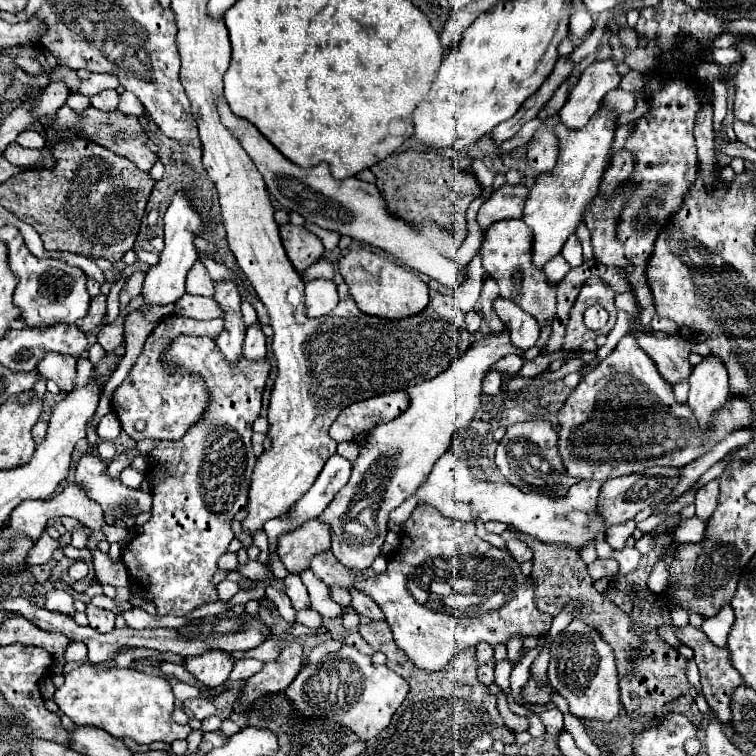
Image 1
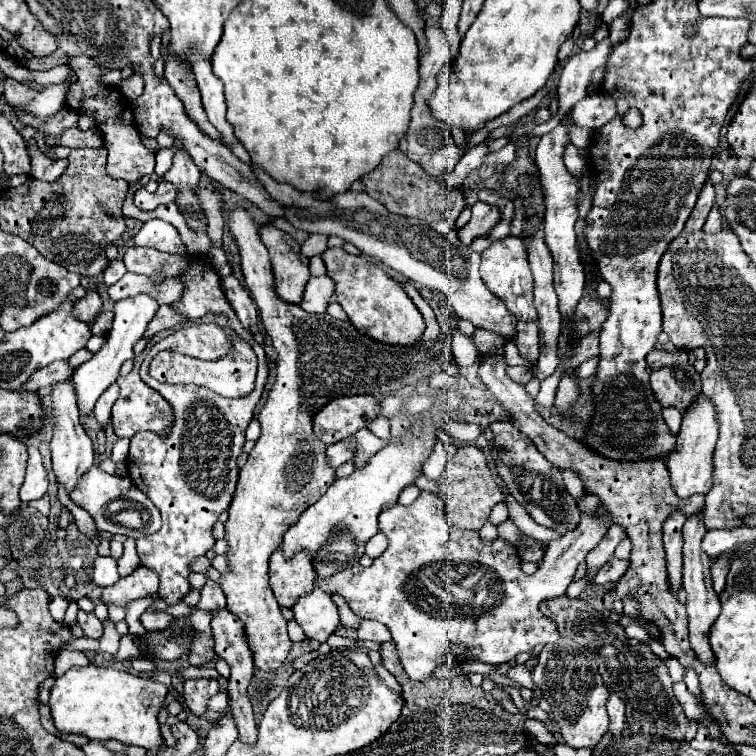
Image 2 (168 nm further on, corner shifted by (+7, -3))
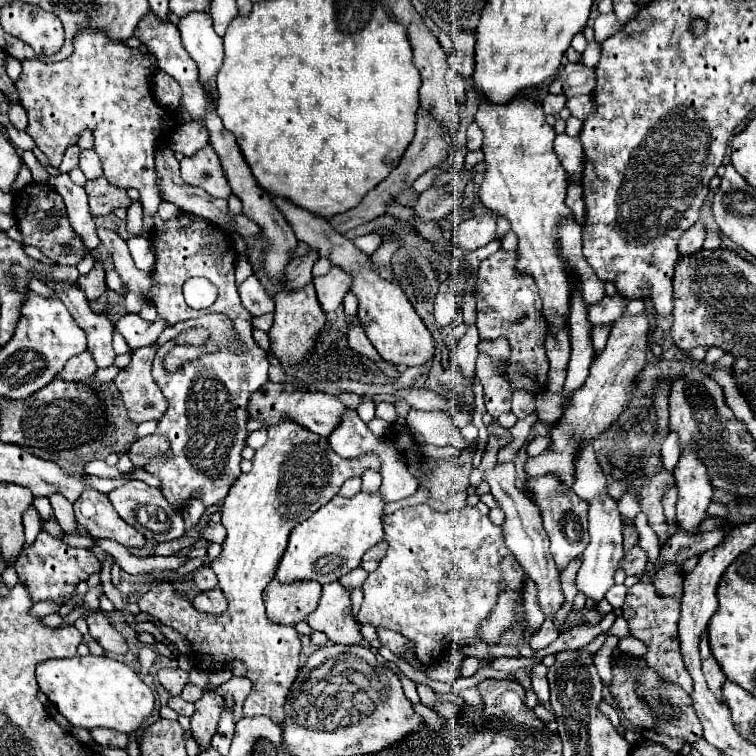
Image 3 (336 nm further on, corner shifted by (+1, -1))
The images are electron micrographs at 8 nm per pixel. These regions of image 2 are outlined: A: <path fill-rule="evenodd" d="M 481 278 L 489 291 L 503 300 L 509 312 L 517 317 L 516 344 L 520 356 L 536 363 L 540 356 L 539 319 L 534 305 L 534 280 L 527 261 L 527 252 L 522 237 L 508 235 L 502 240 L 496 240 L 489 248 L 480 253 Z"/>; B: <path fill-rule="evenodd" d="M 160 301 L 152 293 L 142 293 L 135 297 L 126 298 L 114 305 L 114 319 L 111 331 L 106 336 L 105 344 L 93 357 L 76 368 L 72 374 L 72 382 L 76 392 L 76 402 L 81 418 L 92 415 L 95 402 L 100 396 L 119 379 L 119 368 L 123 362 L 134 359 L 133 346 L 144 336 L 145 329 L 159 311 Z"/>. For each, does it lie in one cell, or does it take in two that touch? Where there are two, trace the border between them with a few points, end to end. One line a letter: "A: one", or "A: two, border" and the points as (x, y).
A: one
B: one

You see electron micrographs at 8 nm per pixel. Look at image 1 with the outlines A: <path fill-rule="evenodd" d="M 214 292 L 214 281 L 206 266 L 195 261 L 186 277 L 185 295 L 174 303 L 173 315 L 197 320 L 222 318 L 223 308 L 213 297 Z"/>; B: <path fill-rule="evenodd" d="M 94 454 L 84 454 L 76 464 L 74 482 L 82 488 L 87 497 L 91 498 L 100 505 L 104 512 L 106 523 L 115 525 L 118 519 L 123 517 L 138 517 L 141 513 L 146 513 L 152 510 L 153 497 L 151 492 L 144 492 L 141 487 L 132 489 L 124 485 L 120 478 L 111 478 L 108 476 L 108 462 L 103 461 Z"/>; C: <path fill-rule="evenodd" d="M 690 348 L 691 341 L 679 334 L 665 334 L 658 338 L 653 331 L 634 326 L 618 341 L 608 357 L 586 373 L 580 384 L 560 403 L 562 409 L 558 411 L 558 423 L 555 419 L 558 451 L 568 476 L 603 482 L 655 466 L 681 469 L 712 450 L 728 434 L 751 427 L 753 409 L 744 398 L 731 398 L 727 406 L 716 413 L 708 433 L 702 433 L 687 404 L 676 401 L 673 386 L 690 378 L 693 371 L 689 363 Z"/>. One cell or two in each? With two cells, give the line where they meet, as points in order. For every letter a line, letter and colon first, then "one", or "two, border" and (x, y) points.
A: two, border (185, 294), (191, 293), (212, 297)
B: one
C: two, border (631, 331), (634, 340), (649, 356), (657, 372), (672, 386)

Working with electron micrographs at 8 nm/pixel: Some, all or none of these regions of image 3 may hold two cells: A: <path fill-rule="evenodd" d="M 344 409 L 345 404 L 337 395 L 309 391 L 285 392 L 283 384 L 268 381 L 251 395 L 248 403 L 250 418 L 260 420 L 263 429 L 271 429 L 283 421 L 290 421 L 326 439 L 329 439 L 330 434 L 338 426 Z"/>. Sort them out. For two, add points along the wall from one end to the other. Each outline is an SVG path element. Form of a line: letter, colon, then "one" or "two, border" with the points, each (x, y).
A: one

